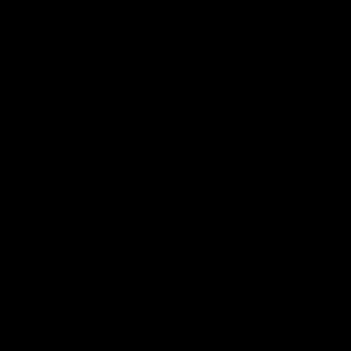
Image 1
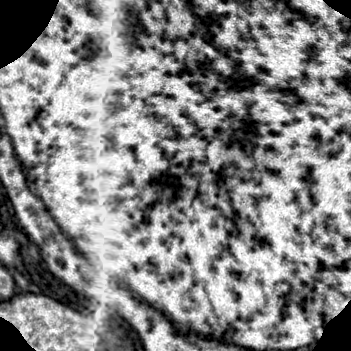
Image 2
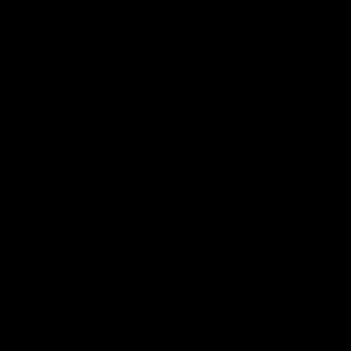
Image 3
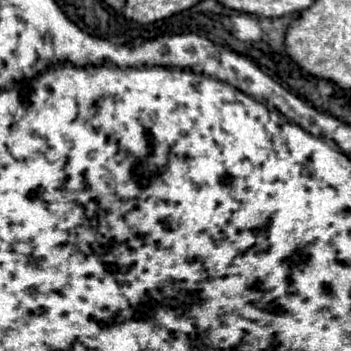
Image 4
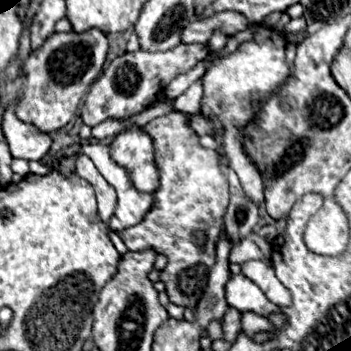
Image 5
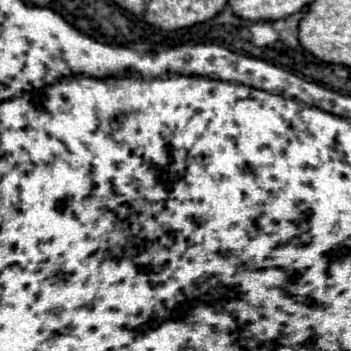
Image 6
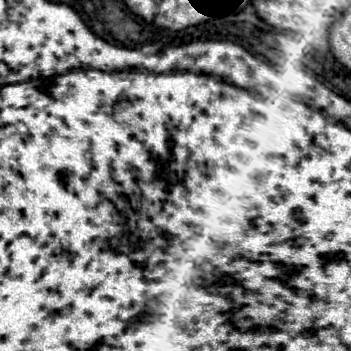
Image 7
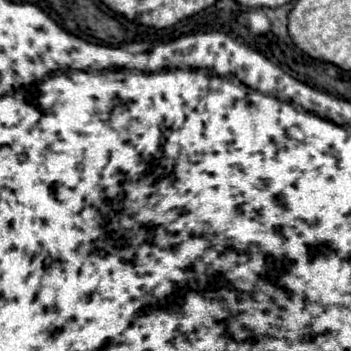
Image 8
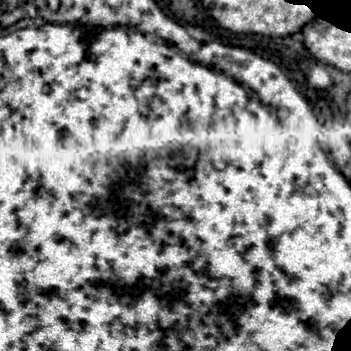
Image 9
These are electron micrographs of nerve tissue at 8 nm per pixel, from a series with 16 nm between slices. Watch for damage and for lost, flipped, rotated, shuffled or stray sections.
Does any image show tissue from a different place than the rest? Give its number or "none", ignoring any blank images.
5

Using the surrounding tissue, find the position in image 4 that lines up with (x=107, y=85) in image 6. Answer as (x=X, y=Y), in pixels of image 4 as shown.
(x=86, y=73)

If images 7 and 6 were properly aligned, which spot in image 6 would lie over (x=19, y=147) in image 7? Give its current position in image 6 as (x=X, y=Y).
(x=22, y=182)

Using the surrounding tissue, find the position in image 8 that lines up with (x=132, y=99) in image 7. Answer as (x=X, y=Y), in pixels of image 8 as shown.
(x=126, y=102)

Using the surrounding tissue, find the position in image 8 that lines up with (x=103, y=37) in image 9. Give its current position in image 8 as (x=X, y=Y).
(x=45, y=89)

